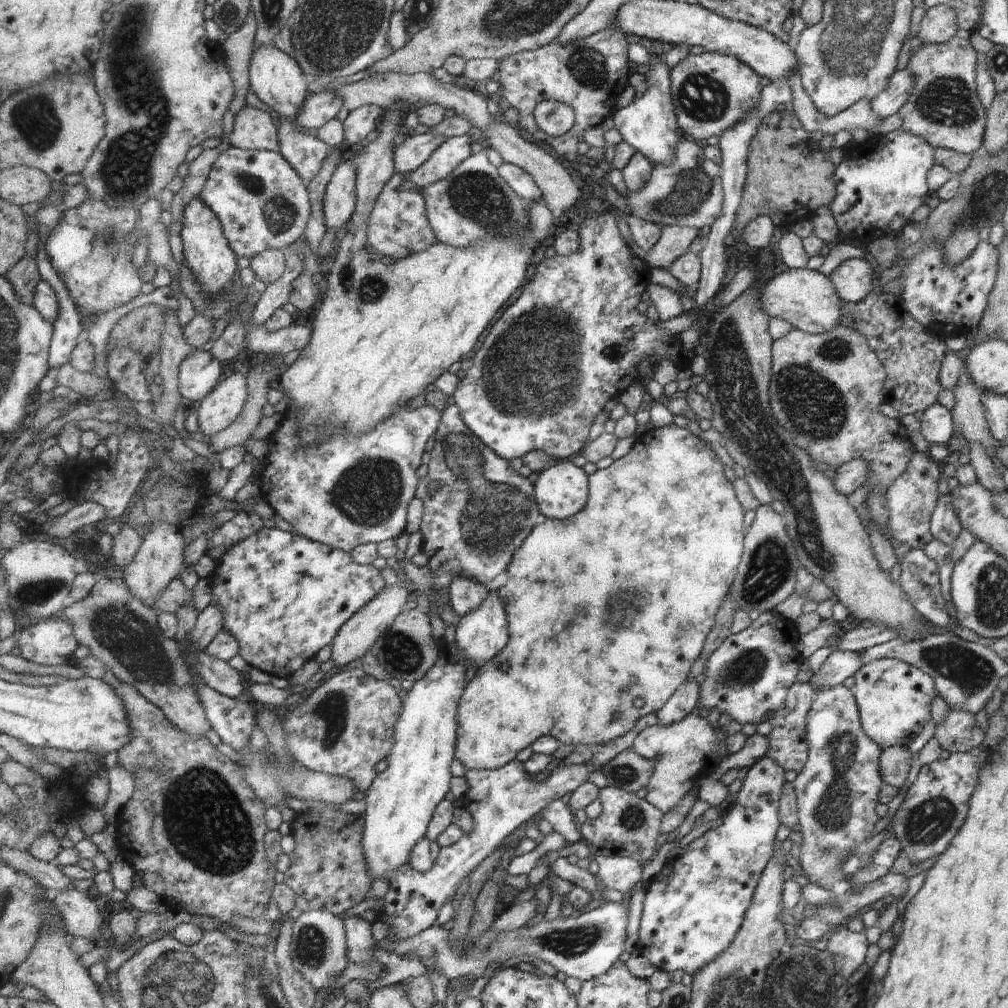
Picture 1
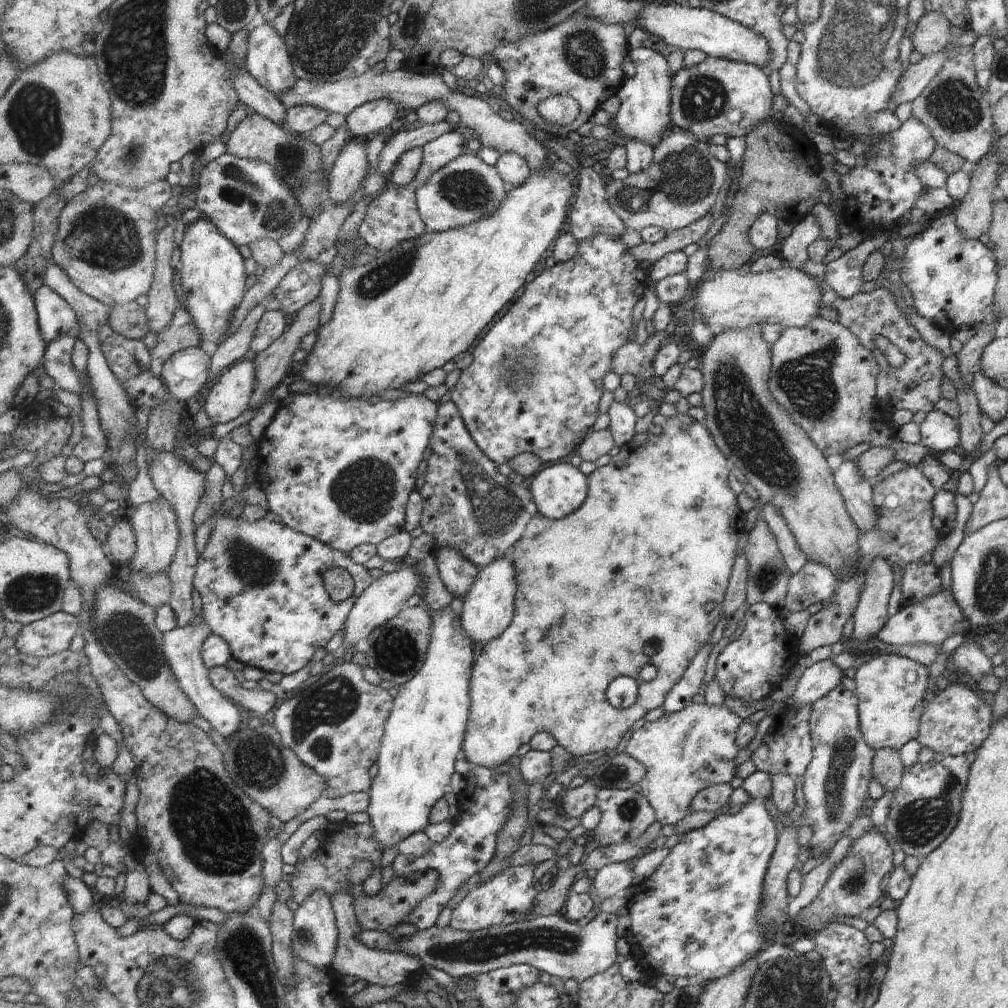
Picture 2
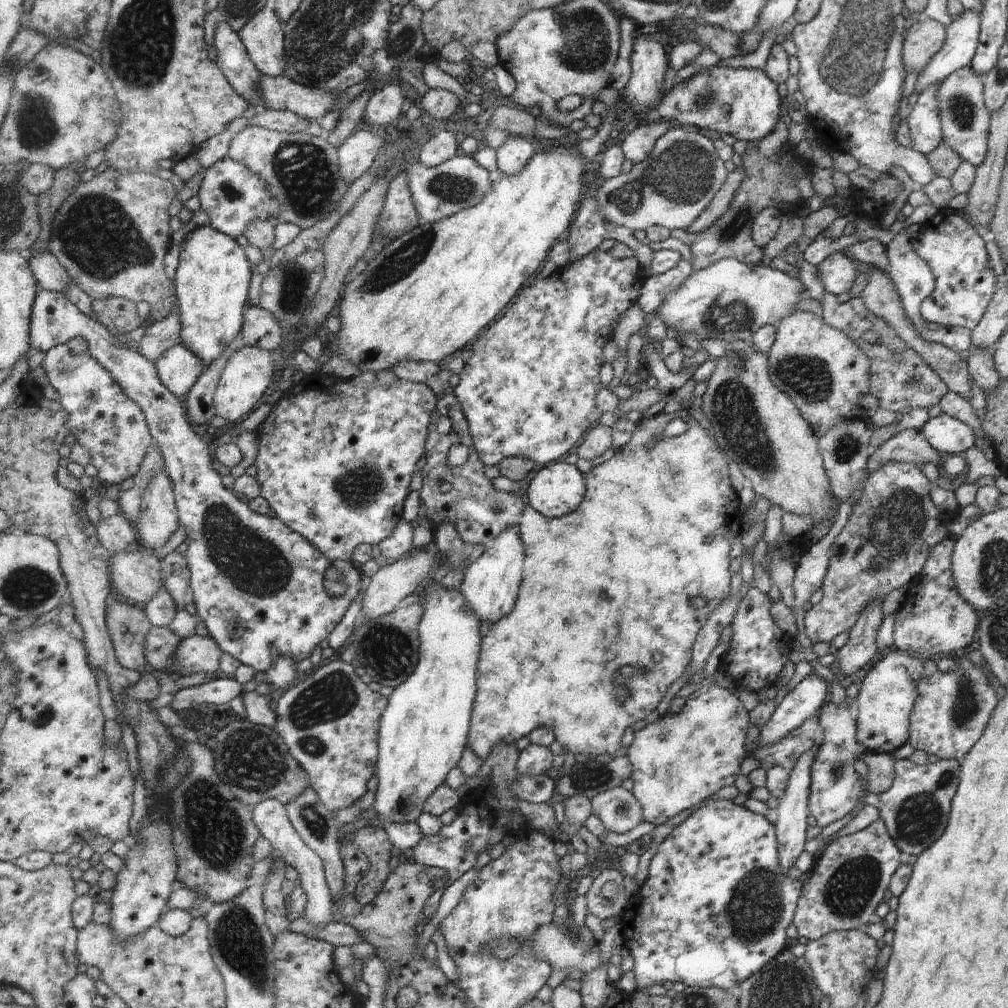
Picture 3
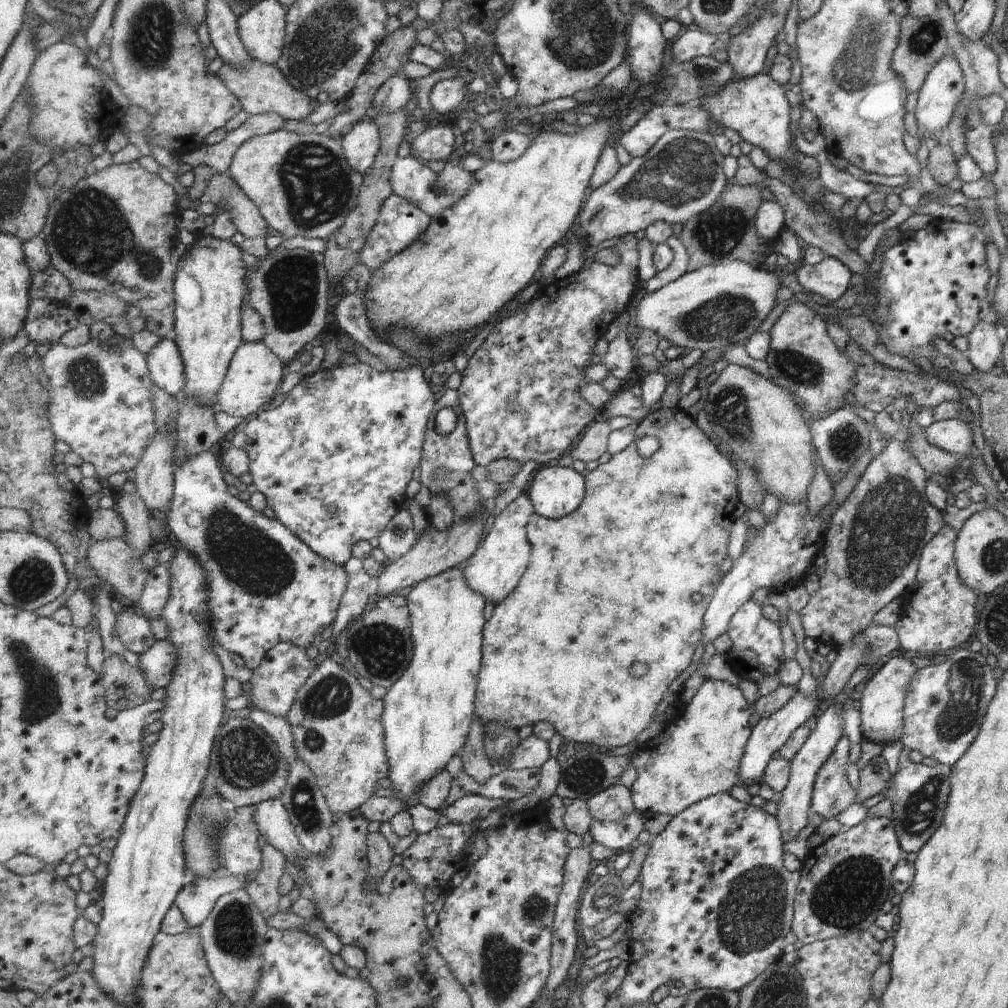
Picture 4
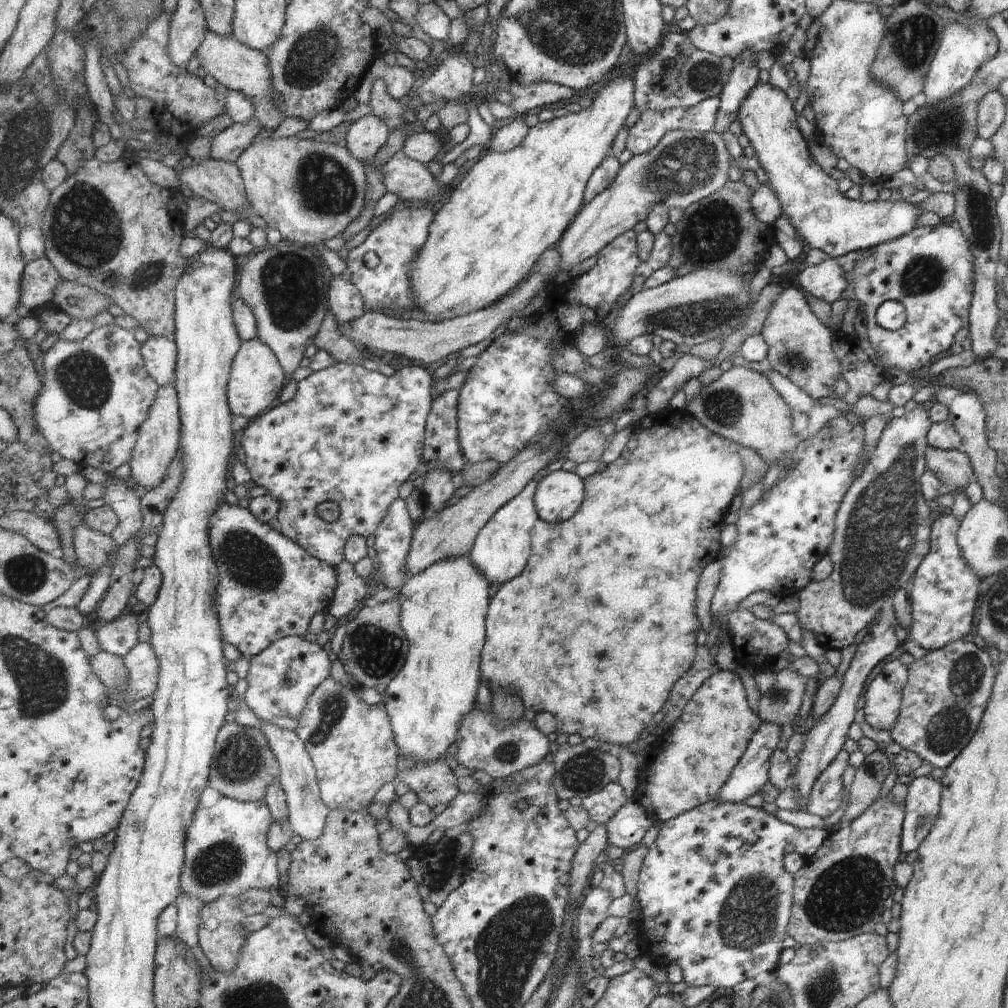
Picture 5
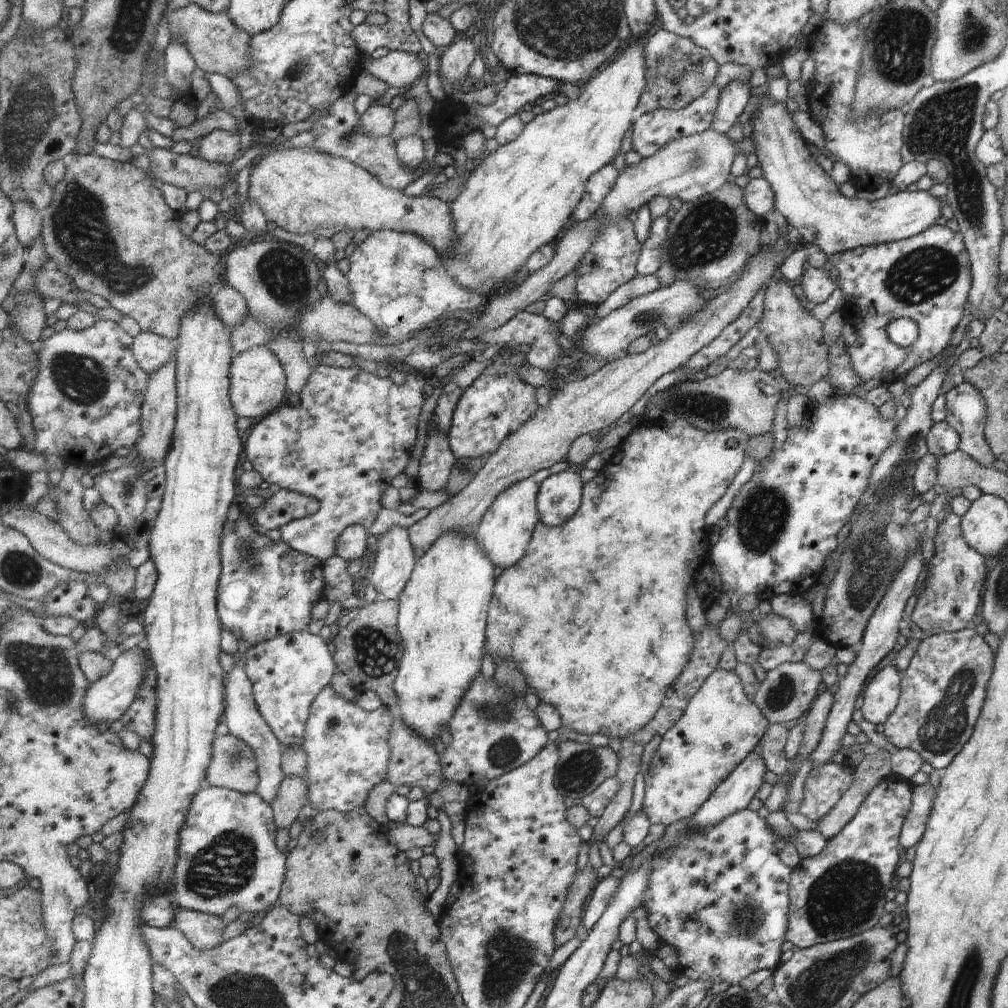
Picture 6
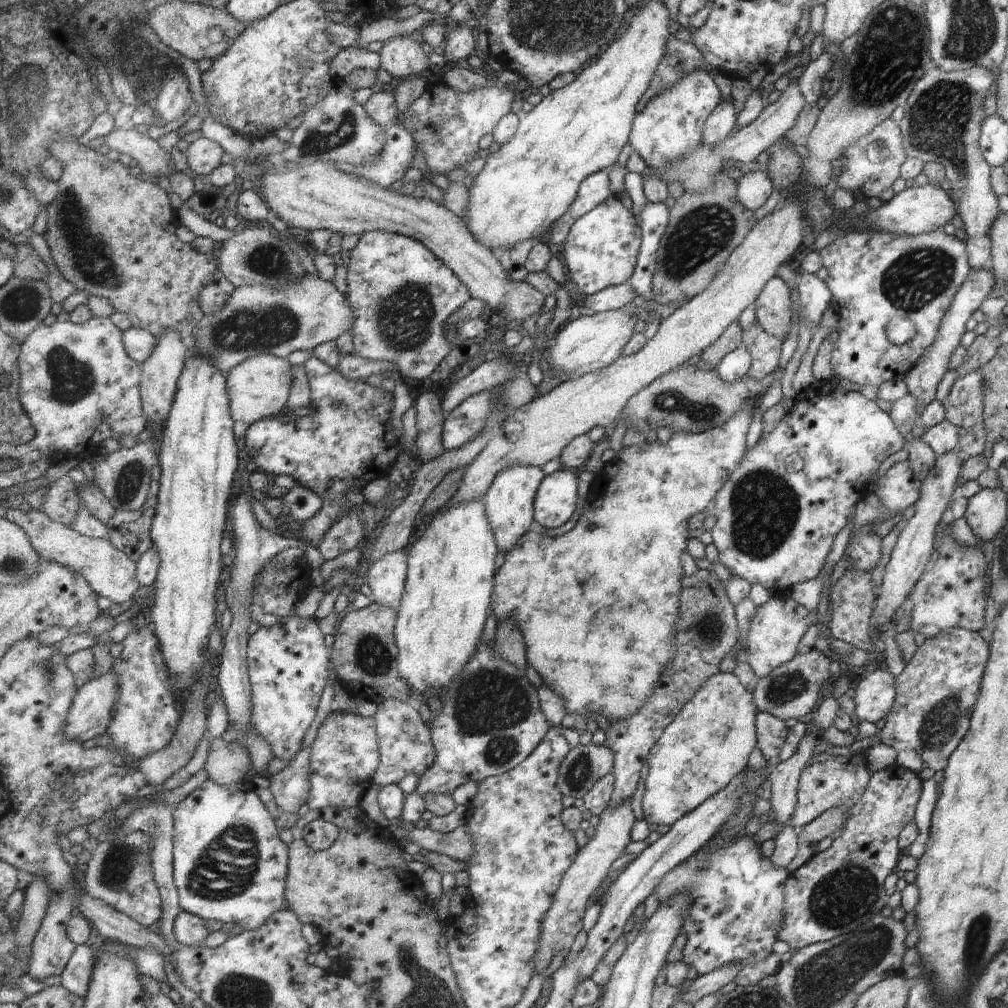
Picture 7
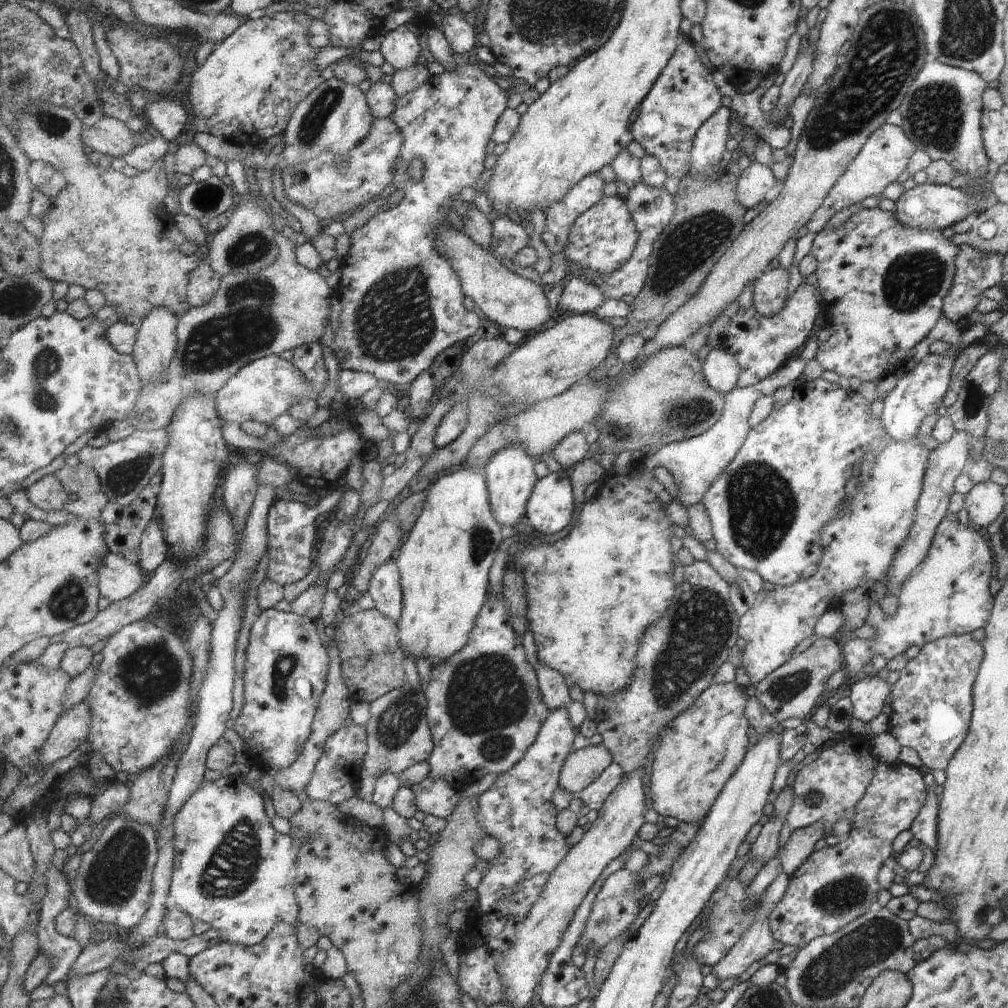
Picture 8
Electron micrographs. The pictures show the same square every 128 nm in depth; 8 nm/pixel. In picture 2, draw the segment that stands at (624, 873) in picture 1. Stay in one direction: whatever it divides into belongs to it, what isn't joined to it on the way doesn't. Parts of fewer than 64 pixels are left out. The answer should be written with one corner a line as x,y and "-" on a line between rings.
625,862
613,863
601,868
592,881
599,898
613,898
625,894
633,882
633,868

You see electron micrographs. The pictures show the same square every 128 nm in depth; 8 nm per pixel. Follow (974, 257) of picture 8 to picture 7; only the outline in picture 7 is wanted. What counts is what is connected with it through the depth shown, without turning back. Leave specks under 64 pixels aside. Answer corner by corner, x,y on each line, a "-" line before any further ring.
971,270
967,274
966,280
954,293
950,306
945,310
945,314
942,315
931,345
920,355
916,364
901,377
905,387
907,387
907,391
918,401
916,411
919,414
929,402
934,400
937,384
941,381
942,375
948,370
949,355
958,346
959,340
965,332
964,324
969,320
971,314
980,308
982,301
988,297
993,286
994,276
991,270

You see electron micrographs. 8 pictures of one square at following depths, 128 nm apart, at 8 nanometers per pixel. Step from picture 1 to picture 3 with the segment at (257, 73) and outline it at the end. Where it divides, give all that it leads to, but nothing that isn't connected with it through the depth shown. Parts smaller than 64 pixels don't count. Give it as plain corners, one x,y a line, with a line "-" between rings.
273,4
267,5
238,33
251,61
262,75
284,76
286,35

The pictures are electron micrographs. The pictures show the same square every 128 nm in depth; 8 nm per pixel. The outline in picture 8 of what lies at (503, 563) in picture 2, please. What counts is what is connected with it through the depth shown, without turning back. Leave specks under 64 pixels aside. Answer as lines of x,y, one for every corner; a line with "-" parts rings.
523,441
509,443
496,451
486,465
492,508
501,525
516,526
527,515
528,501
540,480
535,476
536,459

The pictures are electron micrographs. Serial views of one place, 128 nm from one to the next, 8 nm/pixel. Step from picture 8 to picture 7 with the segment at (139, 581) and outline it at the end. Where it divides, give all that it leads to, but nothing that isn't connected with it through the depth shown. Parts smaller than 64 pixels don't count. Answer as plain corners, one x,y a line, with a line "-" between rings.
21,508
9,509
5,517
25,530
33,549
41,557
53,559
64,566
71,567
87,580
93,590
109,598
113,603
125,604
133,600
142,590
137,579
137,563
114,548
110,541
81,535
71,527
54,522
41,509
33,511
23,511

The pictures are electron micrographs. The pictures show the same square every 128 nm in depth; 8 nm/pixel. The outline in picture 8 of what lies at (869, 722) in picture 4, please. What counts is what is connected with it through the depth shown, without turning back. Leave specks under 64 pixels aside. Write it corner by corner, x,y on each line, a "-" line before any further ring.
863,674
853,678
849,690
851,692
847,698
852,707
852,716
865,724
881,714
881,708
890,694
885,680

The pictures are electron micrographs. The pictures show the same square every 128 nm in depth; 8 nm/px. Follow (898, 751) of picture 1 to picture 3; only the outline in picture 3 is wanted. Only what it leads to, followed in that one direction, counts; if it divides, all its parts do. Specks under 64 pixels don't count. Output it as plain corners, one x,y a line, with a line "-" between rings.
864,750
859,754
867,767
867,779
863,781
866,790
872,794
886,792
894,778
894,758
889,754

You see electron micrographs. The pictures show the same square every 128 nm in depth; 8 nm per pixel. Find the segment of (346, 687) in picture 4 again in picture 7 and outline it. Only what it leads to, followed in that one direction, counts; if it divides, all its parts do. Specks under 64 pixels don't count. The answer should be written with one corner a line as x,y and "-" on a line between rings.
333,708
331,714
325,718
313,743
311,782
312,790
309,794
308,807
312,810
324,809
327,806
353,808
359,805
362,798
374,786
373,776
380,766
380,746
376,734
376,720
373,717
359,716
354,710
339,712

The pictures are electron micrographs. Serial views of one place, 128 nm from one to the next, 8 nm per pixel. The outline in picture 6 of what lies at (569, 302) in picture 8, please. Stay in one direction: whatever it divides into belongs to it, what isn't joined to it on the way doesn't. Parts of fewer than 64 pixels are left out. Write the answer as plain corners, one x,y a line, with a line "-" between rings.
655,275
635,276
633,280
615,290
613,294
597,306
597,318
606,318
611,312
622,308
637,298
652,294
660,289
660,283

